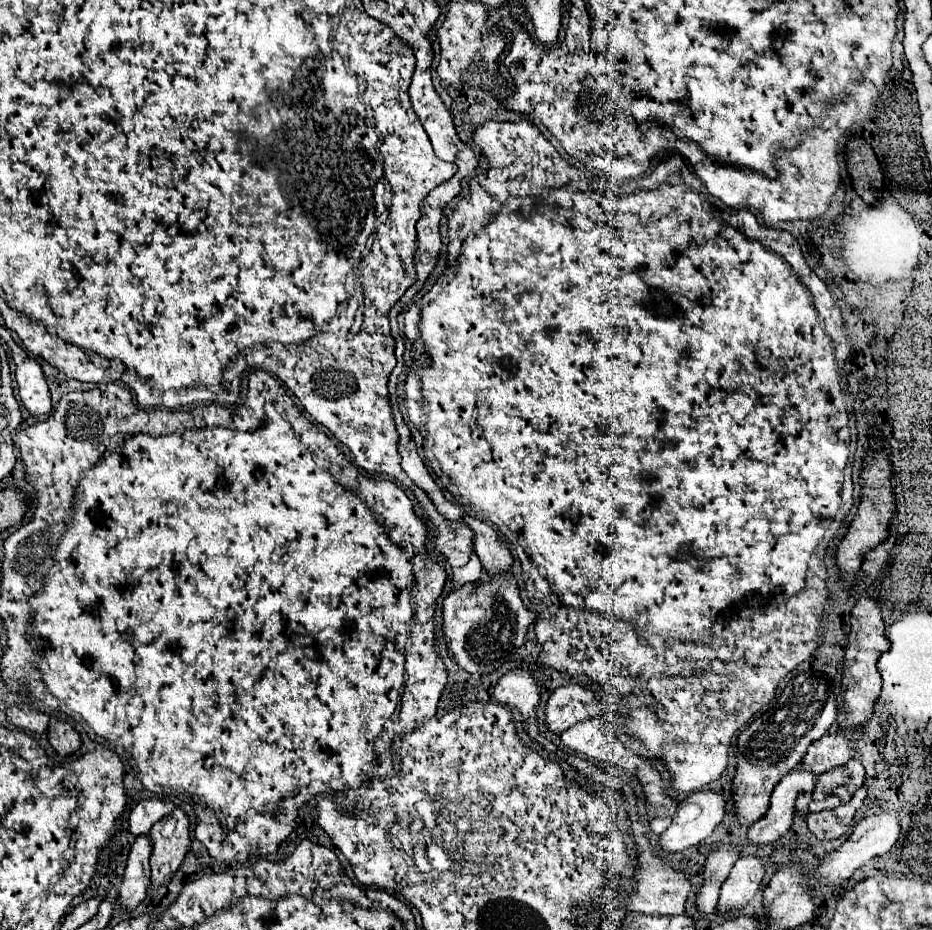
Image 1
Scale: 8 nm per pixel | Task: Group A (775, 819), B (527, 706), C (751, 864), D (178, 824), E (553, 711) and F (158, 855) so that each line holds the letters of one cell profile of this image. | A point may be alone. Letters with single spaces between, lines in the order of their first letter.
A
B
C
D F
E

